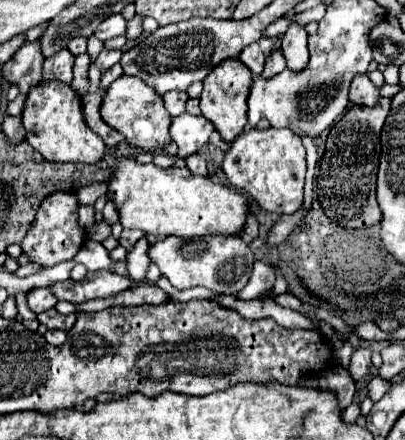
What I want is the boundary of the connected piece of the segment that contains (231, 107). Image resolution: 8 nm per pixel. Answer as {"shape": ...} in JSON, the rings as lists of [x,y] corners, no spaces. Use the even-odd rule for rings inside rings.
{"shape":[[[229,59],[223,61],[221,65],[217,65],[217,69],[213,69],[213,73],[209,73],[209,77],[205,77],[203,81],[203,93],[201,93],[201,115],[205,119],[209,119],[215,127],[215,131],[221,135],[223,141],[231,143],[233,139],[237,139],[247,125],[247,97],[249,97],[249,89],[251,89],[251,81],[253,75],[249,73],[249,69],[245,69],[241,65],[241,61],[237,59]]]}

